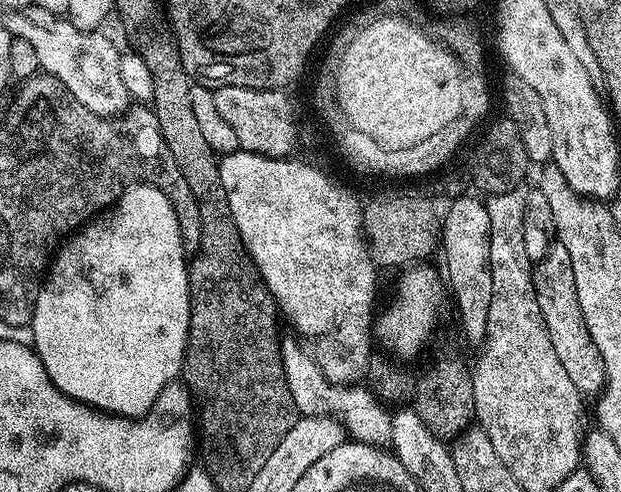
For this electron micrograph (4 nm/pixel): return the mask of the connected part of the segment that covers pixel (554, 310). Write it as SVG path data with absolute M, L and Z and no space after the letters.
M552 242L547 247L547 253L534 265L531 281L537 306L547 322L553 350L557 350L557 358L561 358L561 366L565 366L565 374L573 378L580 393L598 393L604 381L603 373L598 359L594 355L587 356L589 337L587 327L583 325L583 315L579 309L573 282L573 266L569 262L569 253L565 250L565 246Z

